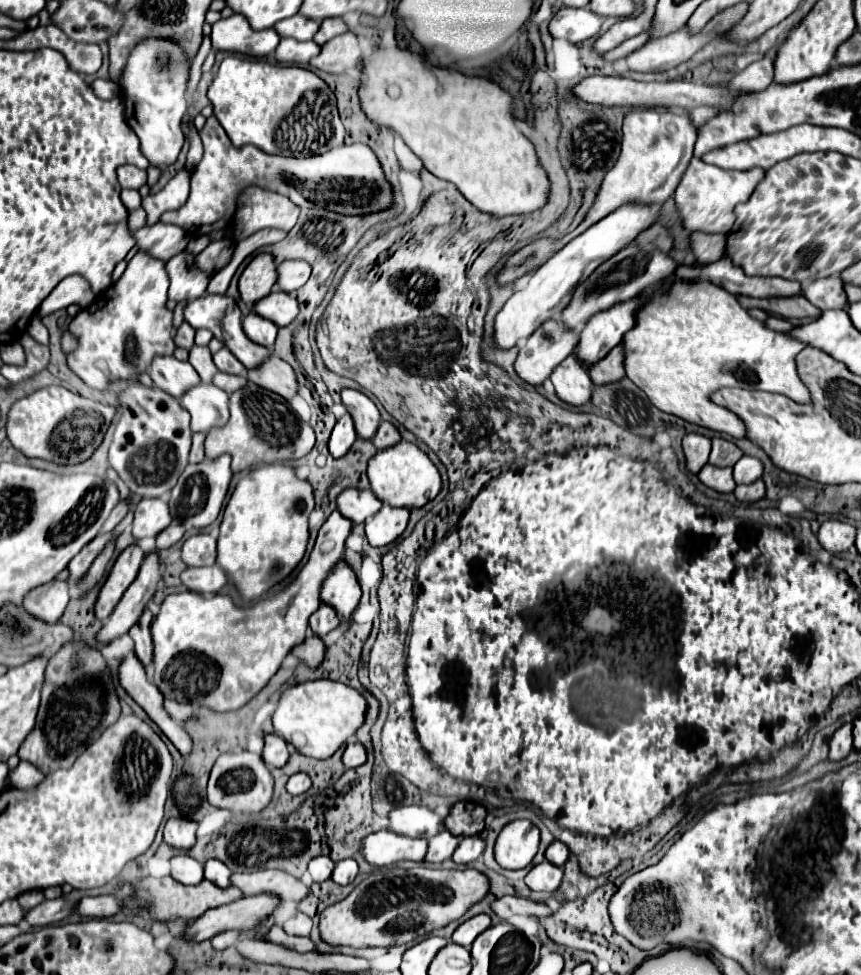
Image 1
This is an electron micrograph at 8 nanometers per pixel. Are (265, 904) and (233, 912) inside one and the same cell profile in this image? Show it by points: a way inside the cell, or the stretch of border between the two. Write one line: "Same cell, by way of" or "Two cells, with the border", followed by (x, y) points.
Same cell, by way of (249, 910)

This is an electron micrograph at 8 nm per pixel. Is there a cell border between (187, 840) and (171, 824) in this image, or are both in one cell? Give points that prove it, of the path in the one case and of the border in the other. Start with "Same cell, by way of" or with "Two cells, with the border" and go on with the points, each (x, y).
Same cell, by way of (180, 837)

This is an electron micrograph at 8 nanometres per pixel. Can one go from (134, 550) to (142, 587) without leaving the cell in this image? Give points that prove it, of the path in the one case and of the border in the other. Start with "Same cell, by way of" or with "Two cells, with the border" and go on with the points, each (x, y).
Two cells, with the border (103, 622), (110, 617), (111, 612), (114, 612), (126, 589), (130, 587), (138, 576), (146, 554)

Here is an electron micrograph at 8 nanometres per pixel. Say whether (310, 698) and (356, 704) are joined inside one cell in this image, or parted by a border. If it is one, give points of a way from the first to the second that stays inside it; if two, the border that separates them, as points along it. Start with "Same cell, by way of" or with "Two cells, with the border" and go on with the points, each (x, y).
Same cell, by way of (333, 700)

